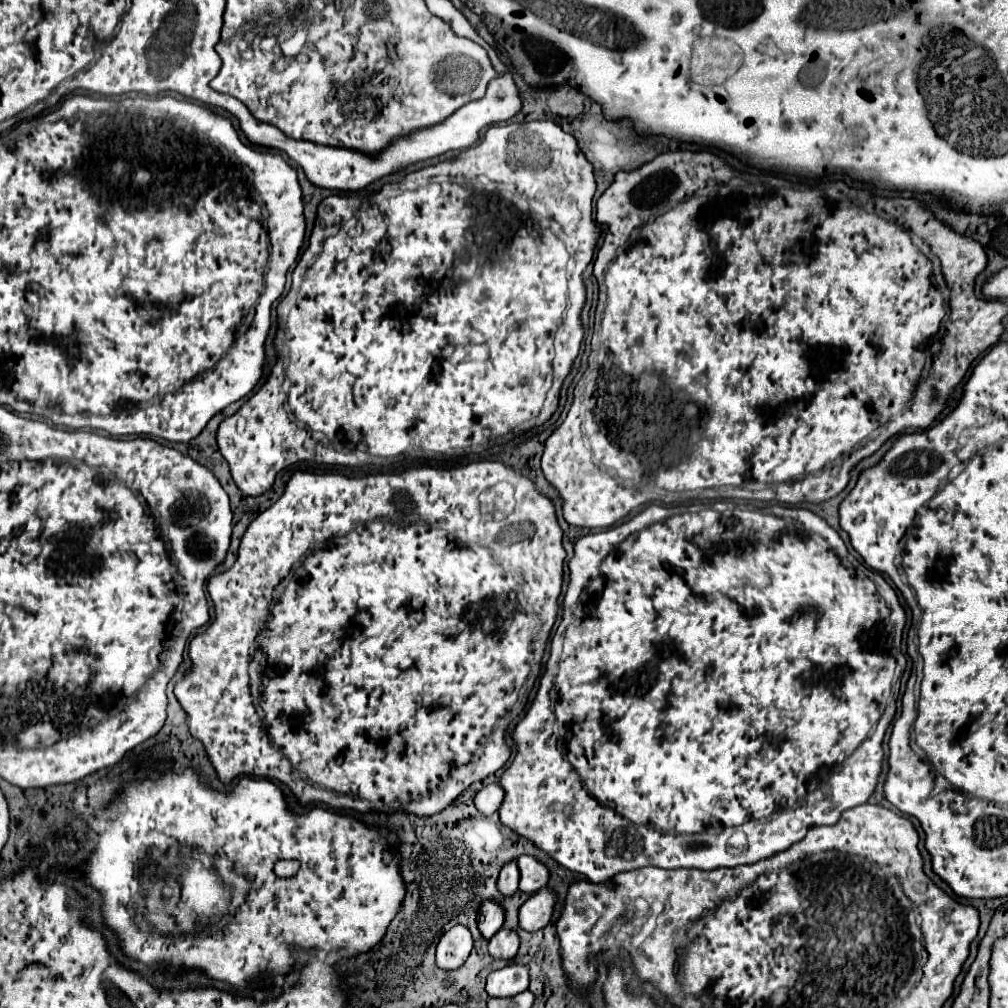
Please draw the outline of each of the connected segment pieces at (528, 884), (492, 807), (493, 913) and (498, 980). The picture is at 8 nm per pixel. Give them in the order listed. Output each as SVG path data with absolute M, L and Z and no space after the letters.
M522 854L518 858L518 866L520 866L520 890L522 892L534 894L542 886L546 886L548 878L550 878L550 872L538 858Z
M490 784L490 786L484 786L478 794L476 794L476 798L474 798L474 802L476 802L476 808L482 812L482 814L494 814L494 812L498 812L498 808L502 806L502 802L504 802L504 796L506 796L506 792L504 792L504 788L500 786L500 784Z
M488 898L482 902L480 910L478 910L478 928L482 932L484 938L492 938L504 924L504 906L494 900L494 898Z
M510 964L494 970L488 976L486 992L498 998L510 998L528 988L528 968L524 964Z

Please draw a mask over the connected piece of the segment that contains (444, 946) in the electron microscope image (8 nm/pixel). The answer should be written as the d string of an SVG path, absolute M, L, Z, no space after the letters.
M456 924L448 932L442 934L436 948L436 964L444 970L454 970L464 964L472 950L472 934L466 926Z

